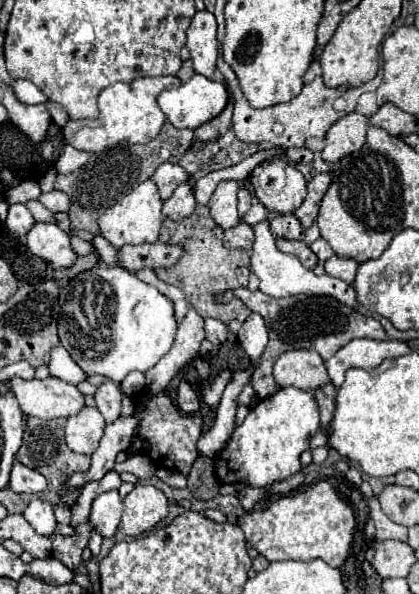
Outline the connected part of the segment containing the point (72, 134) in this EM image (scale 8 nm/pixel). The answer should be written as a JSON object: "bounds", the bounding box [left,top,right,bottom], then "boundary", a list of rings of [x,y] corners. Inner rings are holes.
{"bounds":[64,77,182,151],"boundary":[[[140,77],[130,83],[114,83],[106,87],[98,97],[100,115],[98,119],[86,121],[68,121],[64,127],[64,137],[70,145],[82,151],[104,151],[118,143],[150,143],[166,123],[166,115],[156,103],[156,97],[166,89],[180,87],[182,81],[178,77]]]}

